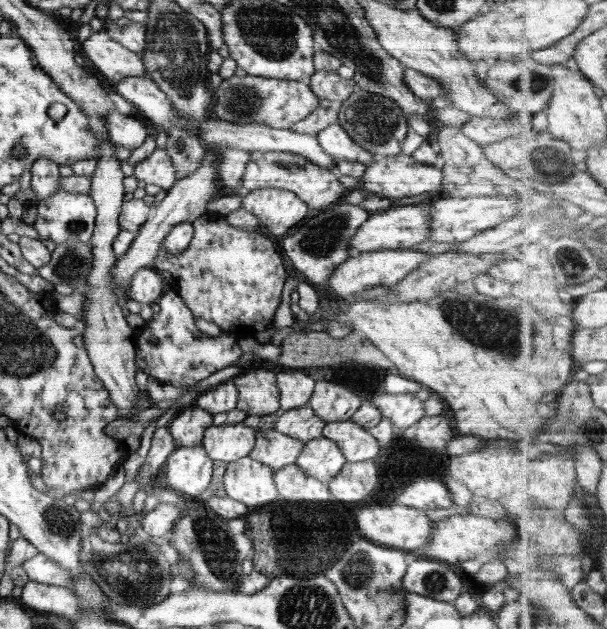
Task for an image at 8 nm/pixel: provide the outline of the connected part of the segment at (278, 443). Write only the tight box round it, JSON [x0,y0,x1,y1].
[249,429,305,472]

